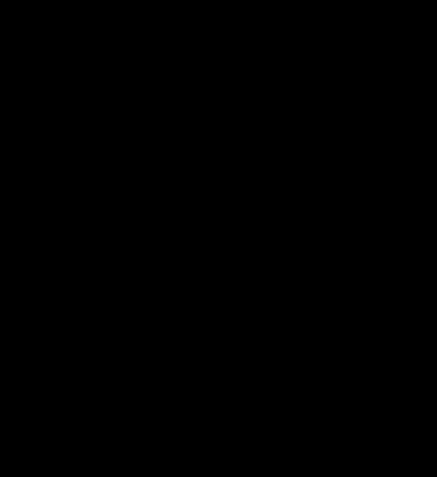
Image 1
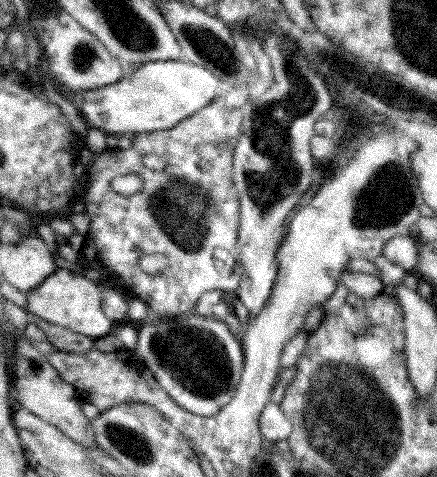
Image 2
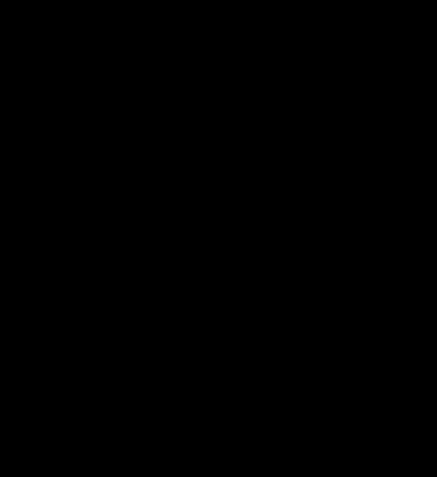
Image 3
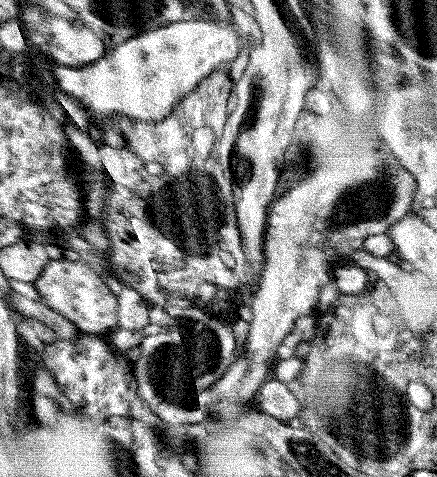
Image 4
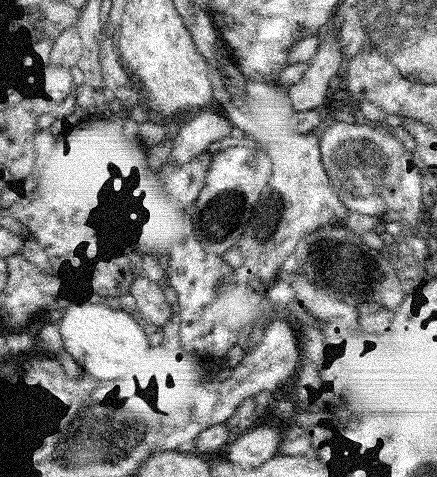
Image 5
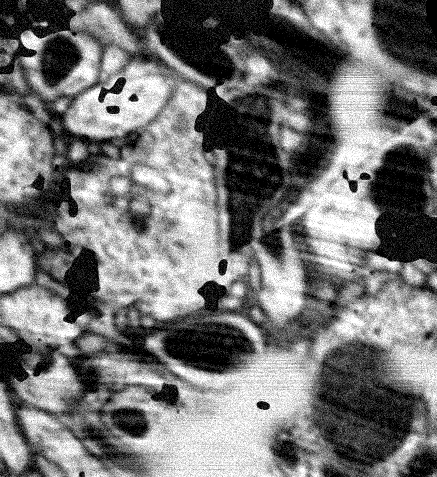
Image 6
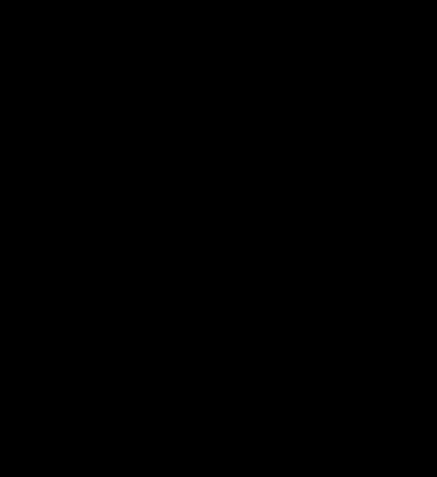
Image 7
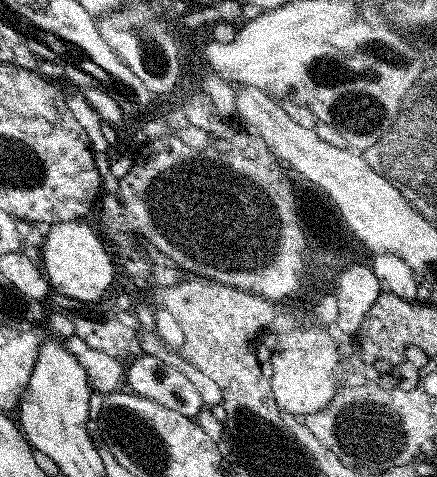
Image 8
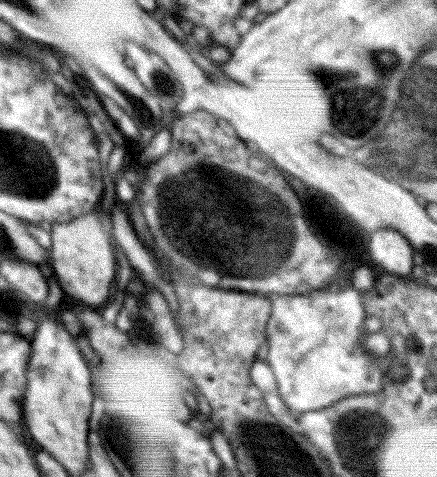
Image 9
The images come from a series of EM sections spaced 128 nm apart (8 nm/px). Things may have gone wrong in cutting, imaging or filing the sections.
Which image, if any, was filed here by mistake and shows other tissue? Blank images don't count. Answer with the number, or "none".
5

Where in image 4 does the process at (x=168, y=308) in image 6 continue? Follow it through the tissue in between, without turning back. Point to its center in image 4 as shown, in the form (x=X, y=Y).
(x=192, y=216)

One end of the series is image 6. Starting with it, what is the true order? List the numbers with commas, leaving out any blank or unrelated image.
6, 2, 4, 8, 9

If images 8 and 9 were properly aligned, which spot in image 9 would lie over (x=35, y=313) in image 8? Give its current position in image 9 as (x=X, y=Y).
(x=37, y=311)

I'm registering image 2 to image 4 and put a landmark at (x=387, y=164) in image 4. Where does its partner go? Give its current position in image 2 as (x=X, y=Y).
(x=388, y=174)

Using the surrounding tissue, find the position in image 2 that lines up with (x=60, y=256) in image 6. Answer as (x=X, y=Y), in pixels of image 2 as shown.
(x=80, y=250)

